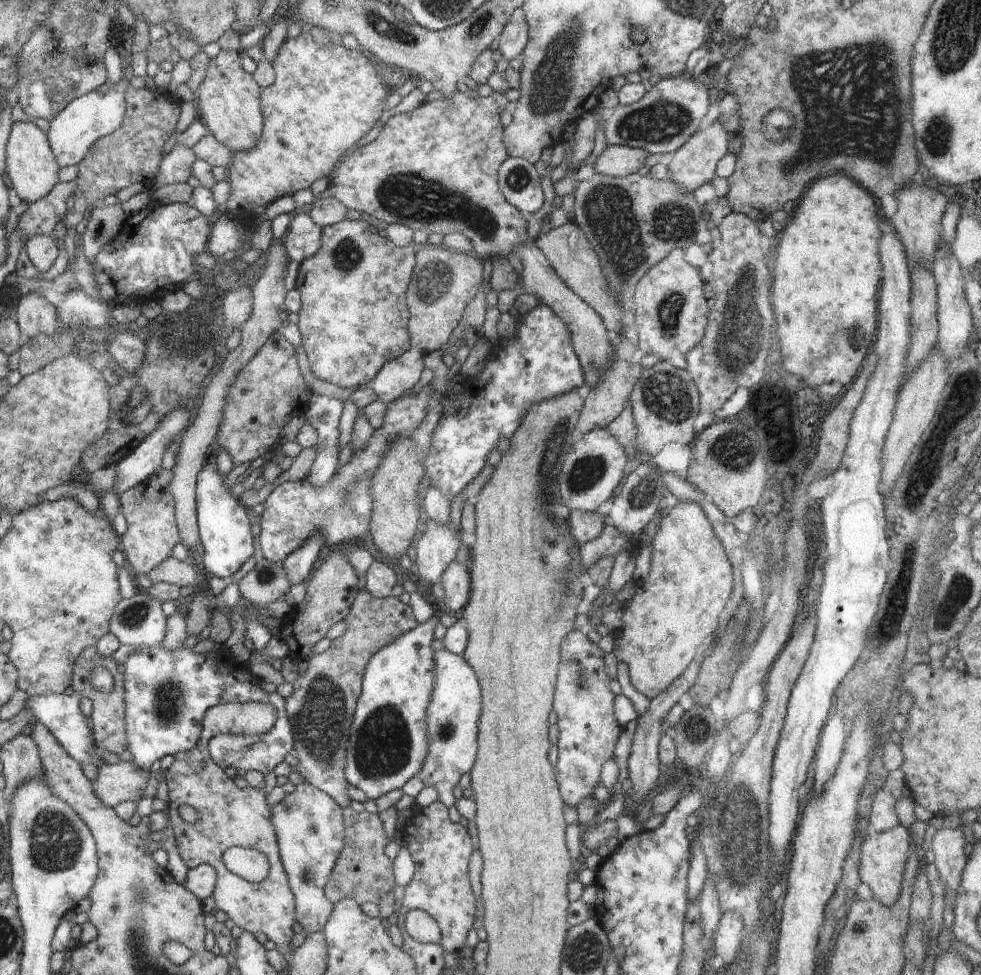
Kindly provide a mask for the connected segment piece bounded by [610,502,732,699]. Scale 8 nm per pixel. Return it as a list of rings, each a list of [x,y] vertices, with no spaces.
[[[679,502],[665,511],[651,542],[651,550],[651,571],[646,580],[634,580],[637,586],[635,594],[631,601],[622,604],[622,624],[618,630],[610,632],[618,642],[612,651],[614,656],[617,656],[618,662],[628,666],[632,686],[649,699],[668,688],[684,672],[684,668],[702,654],[704,640],[716,630],[720,620],[718,616],[732,592],[732,566],[699,504]]]

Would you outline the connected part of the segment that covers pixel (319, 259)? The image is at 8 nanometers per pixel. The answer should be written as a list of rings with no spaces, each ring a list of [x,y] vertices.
[[[344,219],[339,223],[323,227],[321,229],[322,240],[319,251],[310,258],[305,258],[299,266],[295,289],[301,294],[301,309],[299,312],[299,321],[297,328],[303,336],[303,347],[308,357],[309,368],[314,376],[326,380],[336,386],[342,388],[350,388],[350,386],[362,386],[365,382],[371,381],[380,372],[382,366],[387,362],[398,358],[411,348],[410,335],[408,332],[409,310],[407,307],[407,288],[416,266],[415,246],[400,247],[388,240],[388,237],[382,237],[378,233],[378,229],[366,221],[351,221]]]

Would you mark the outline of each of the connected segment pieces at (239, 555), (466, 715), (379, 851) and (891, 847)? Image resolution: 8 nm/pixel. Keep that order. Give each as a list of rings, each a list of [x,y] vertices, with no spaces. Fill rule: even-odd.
[[[214,450],[207,456],[196,479],[196,512],[199,528],[199,542],[204,547],[202,556],[208,576],[218,576],[225,580],[240,570],[240,566],[254,554],[256,543],[250,533],[250,521],[246,517],[246,507],[232,495],[226,485],[227,475],[218,473]]]
[[[442,649],[435,652],[435,685],[427,708],[429,751],[422,768],[402,788],[403,794],[416,798],[426,786],[434,786],[448,808],[455,804],[452,789],[465,772],[471,772],[478,750],[478,727],[481,715],[480,685],[474,669],[457,655]]]
[[[350,807],[343,809],[342,814],[345,845],[324,888],[326,898],[333,905],[344,899],[355,900],[360,906],[366,903],[378,905],[396,885],[393,861],[384,853],[389,839],[384,831],[383,820],[376,813],[369,813],[366,810],[357,813]]]
[[[898,823],[894,828],[879,832],[877,836],[868,836],[862,845],[859,875],[868,884],[873,897],[884,906],[892,906],[898,898],[903,882],[903,872],[912,850],[912,836],[905,826]]]

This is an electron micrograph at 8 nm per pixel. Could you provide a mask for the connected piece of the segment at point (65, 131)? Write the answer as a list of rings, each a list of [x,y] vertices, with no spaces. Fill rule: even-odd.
[[[122,82],[118,88],[110,86],[104,94],[90,91],[84,96],[75,98],[68,106],[50,121],[50,129],[46,136],[58,166],[74,166],[88,152],[98,139],[102,139],[121,127],[126,112],[125,92],[127,87]]]

